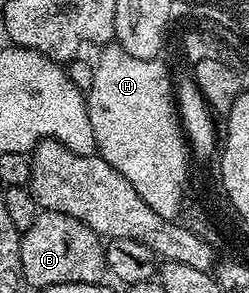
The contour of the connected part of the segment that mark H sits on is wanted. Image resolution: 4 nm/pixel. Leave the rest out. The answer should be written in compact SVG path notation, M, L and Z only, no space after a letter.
M106 45L99 51L102 52L99 53L98 59L96 58L94 63L92 89L85 92L88 121L91 122L92 132L95 133L97 154L101 155L104 161L108 161L108 165L112 165L112 169L116 169L116 173L124 173L124 177L128 177L128 181L132 181L132 189L136 189L136 193L140 193L140 197L144 197L144 201L148 201L148 205L152 205L152 209L156 209L156 213L160 213L160 217L177 220L182 209L178 198L180 184L182 184L183 180L183 155L181 142L175 140L175 129L173 128L173 114L177 108L176 95L172 90L172 83L170 87L170 71L161 63L161 58L141 59L140 57L132 57L123 47L117 45Z

